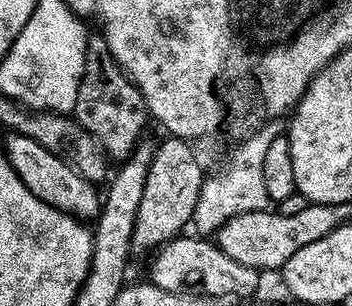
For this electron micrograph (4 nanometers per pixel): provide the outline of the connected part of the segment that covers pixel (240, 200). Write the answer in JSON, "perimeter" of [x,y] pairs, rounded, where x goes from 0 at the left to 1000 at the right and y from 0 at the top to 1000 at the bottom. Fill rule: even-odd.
{"perimeter":[[[813,376],[756,392],[727,431],[693,451],[690,464],[645,520],[639,539],[605,572],[591,569],[568,611],[557,657],[545,739],[568,771],[594,775],[614,765],[656,709],[696,693],[747,690],[767,667],[759,618],[750,608],[750,513],[761,477],[781,448],[821,431],[821,392]]]}

